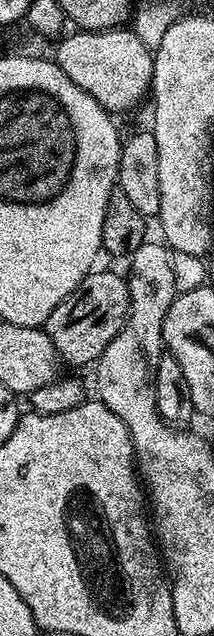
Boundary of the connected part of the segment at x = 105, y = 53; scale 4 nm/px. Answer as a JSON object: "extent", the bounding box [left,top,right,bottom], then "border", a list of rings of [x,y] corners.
{"extent":[54,27,153,113],"border":[[[113,27],[111,31],[73,30],[73,35],[65,34],[56,47],[54,61],[98,105],[110,113],[128,111],[140,102],[145,102],[152,86],[153,52],[142,41],[138,41],[136,32],[124,27]]]}

